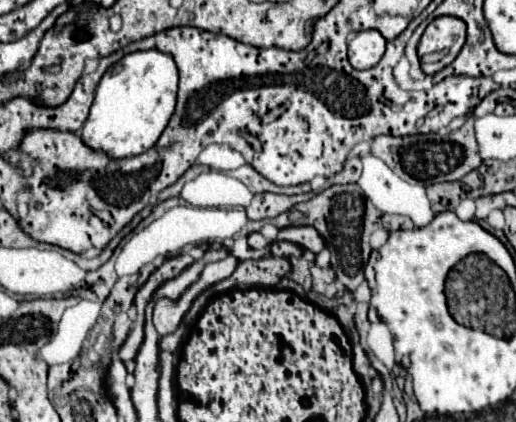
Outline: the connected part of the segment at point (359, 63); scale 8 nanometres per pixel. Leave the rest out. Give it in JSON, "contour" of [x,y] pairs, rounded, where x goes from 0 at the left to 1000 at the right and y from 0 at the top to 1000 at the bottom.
{"contour":[[[703,71],[692,76],[688,90],[676,100],[672,137],[684,161],[711,166],[723,161],[746,123],[746,90],[731,71]]]}

